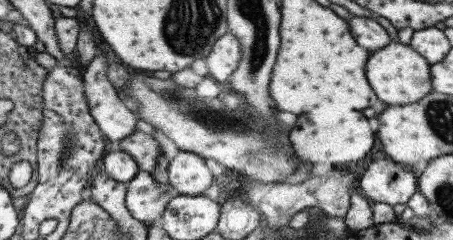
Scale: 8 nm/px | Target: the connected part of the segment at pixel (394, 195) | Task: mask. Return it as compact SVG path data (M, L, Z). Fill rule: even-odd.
M375 160L368 166L360 179L363 194L374 203L408 205L417 190L415 176L407 172L406 163L389 160Z

